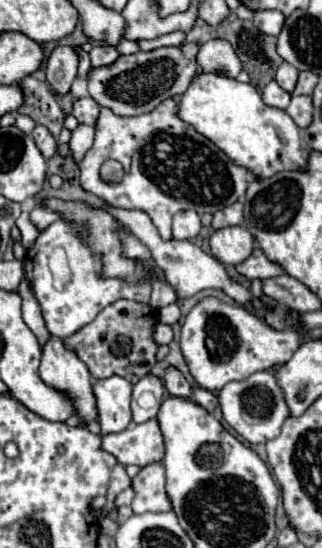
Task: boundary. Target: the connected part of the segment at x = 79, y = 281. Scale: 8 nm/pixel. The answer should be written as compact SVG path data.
M55 221L39 233L35 245L25 255L25 277L31 281L33 293L41 305L45 325L53 337L69 337L83 325L91 323L97 313L117 299L133 299L149 303L151 283L127 285L121 279L97 277L97 259L73 235L67 221Z

